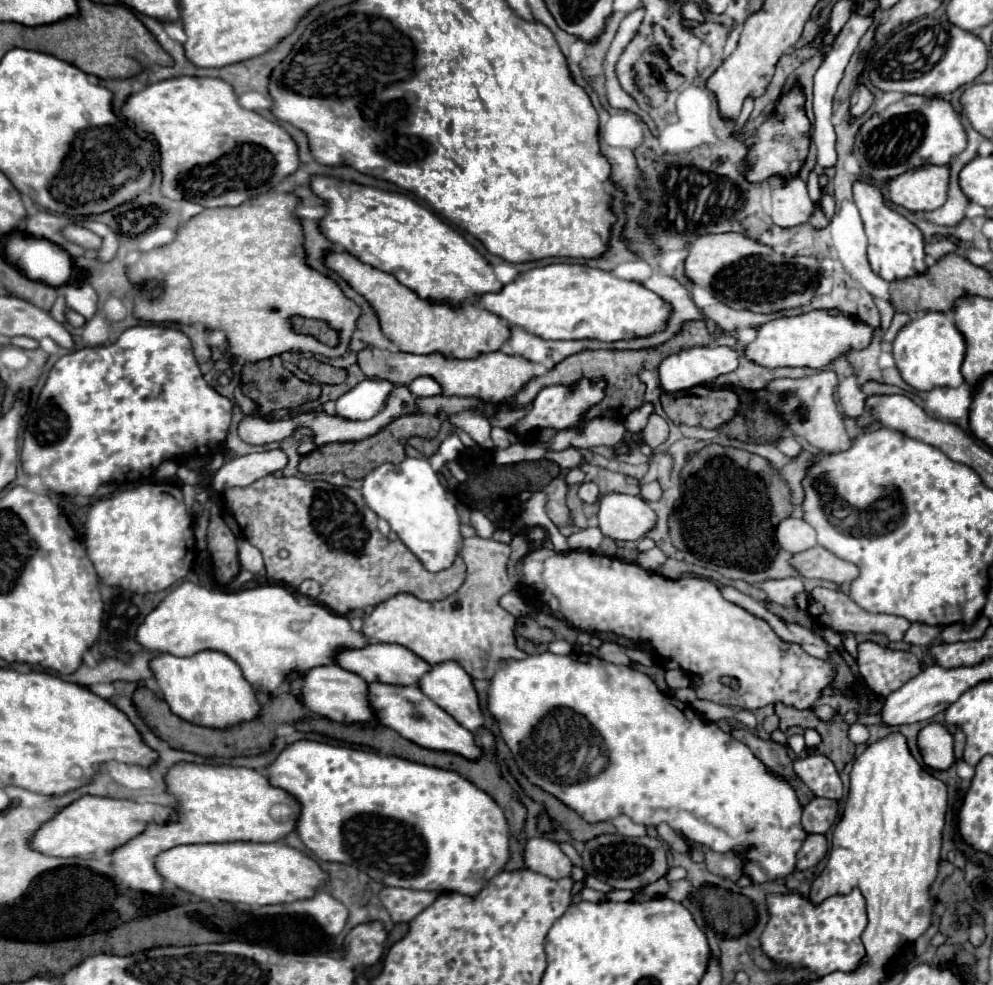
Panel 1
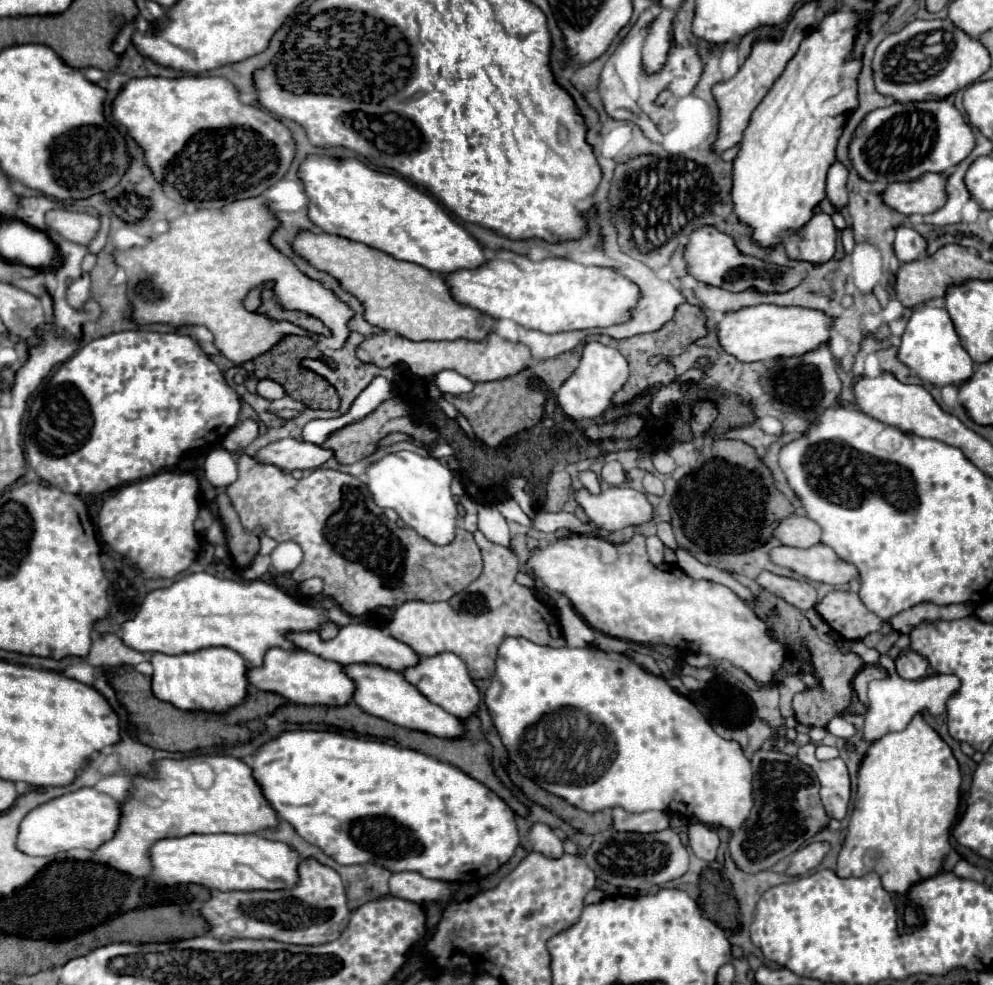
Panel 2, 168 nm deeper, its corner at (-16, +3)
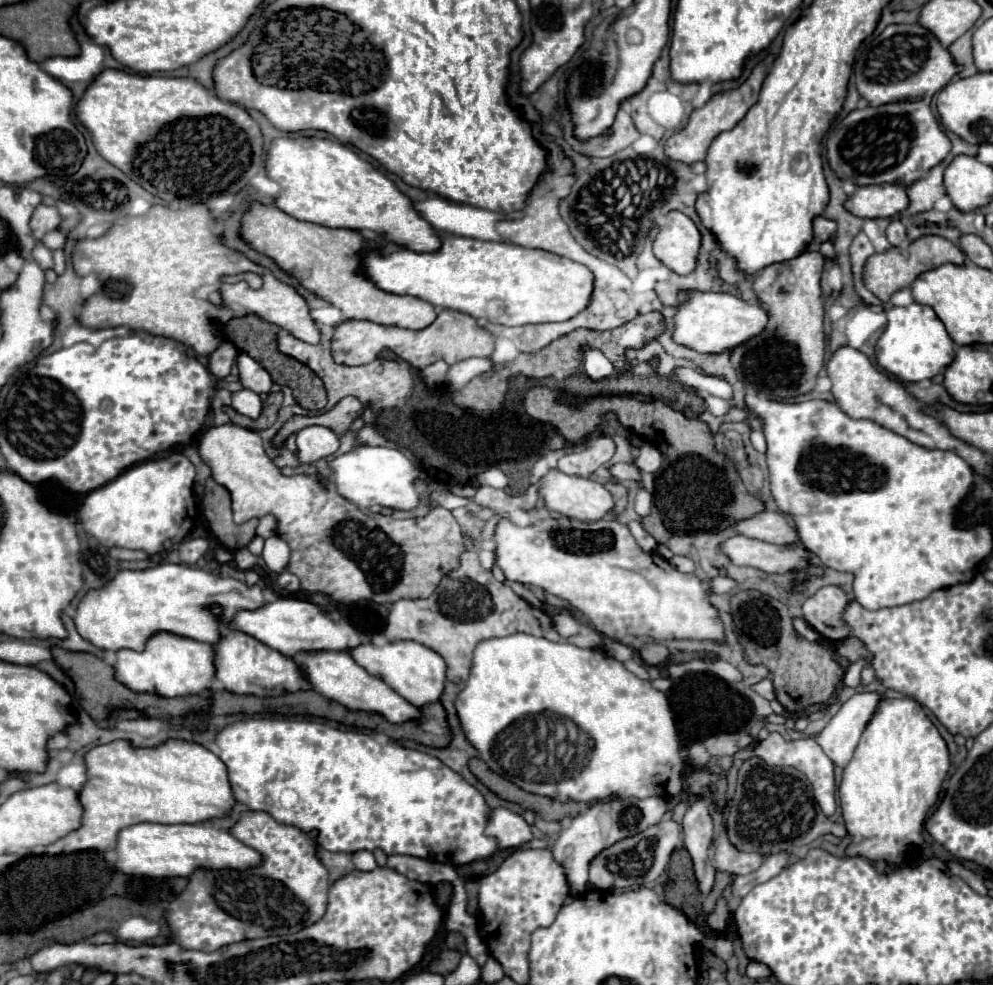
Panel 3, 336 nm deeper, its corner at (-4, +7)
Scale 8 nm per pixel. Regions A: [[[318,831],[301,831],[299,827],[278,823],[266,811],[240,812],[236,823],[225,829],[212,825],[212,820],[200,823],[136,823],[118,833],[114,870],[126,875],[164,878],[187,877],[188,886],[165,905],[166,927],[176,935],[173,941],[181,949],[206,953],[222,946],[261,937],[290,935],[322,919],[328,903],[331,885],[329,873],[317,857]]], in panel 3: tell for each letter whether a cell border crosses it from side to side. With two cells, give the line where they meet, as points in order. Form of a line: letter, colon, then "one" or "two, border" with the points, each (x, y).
A: two, border (228, 829), (234, 837), (256, 851), (260, 862), (242, 868), (198, 867), (189, 877)

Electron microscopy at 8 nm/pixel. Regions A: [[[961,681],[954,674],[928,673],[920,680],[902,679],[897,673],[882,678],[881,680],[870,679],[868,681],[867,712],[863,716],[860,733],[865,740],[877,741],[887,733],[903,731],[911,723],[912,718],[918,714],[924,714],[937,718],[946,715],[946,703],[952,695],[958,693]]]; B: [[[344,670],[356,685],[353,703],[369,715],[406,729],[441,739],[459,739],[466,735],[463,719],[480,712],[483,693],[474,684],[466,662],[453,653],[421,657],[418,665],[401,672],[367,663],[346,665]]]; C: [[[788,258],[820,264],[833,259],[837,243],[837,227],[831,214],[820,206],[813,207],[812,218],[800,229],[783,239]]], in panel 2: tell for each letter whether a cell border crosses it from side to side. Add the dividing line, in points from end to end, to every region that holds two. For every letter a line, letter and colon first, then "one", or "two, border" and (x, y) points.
A: one
B: two, border (400, 673), (433, 702), (462, 719)
C: one

